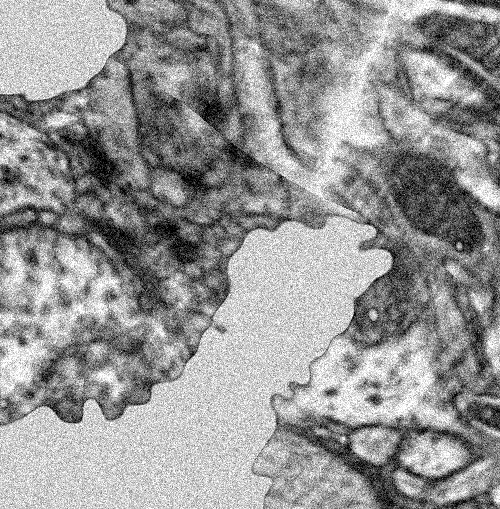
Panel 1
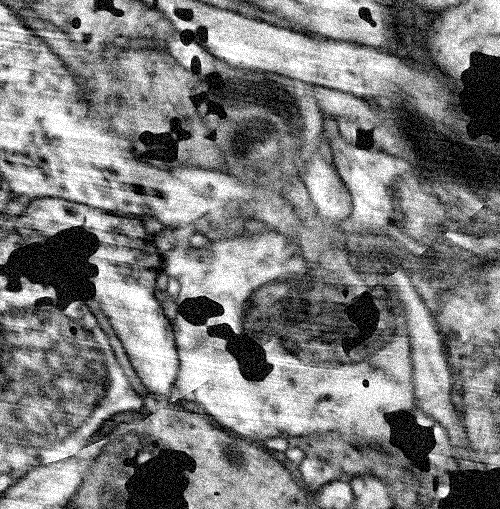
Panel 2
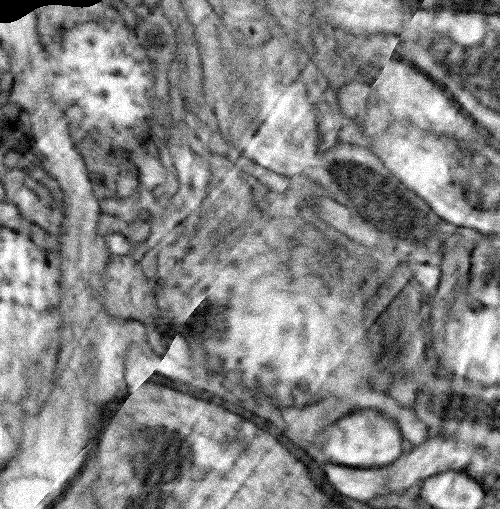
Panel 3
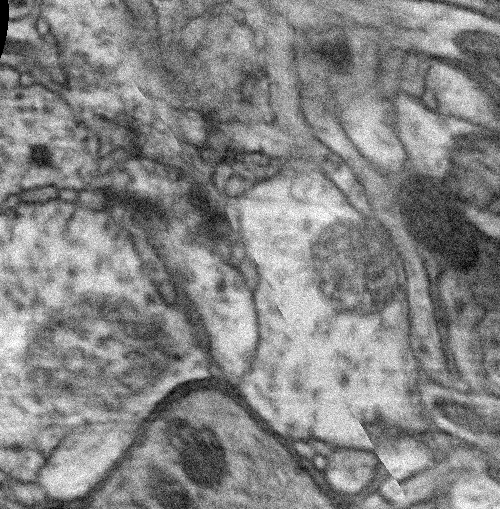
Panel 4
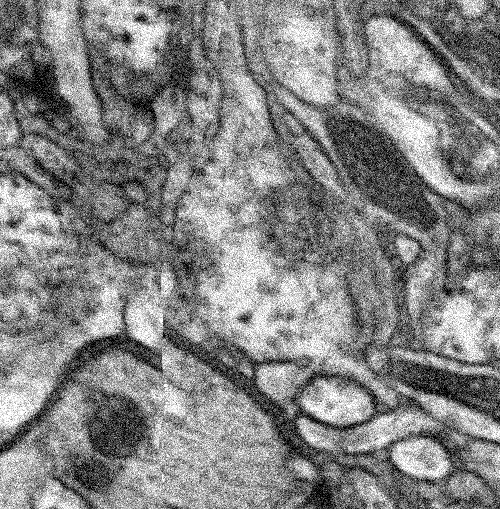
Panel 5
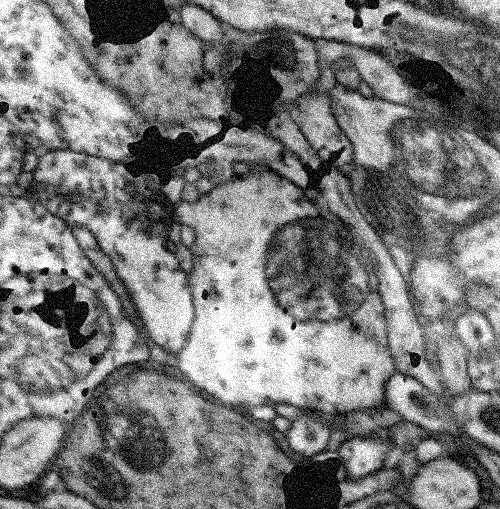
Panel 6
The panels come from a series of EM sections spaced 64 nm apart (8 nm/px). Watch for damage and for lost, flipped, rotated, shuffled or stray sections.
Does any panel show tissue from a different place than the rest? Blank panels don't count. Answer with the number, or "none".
none

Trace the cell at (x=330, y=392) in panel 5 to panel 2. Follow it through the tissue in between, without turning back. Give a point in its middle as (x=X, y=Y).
(x=371, y=498)

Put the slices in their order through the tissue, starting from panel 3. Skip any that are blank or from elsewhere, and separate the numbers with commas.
3, 5, 1, 4, 6, 2

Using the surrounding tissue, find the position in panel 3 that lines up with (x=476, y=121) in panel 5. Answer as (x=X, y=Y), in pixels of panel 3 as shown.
(x=485, y=150)

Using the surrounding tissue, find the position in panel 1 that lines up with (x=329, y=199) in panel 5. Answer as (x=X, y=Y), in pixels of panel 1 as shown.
(x=404, y=260)

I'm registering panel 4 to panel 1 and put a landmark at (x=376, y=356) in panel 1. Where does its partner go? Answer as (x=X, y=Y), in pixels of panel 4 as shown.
(x=351, y=322)

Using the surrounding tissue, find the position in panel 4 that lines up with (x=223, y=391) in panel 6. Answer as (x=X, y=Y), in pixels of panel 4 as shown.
(x=274, y=420)

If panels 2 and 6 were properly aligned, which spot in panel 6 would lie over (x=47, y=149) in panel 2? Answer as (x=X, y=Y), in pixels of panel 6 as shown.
(x=58, y=105)

